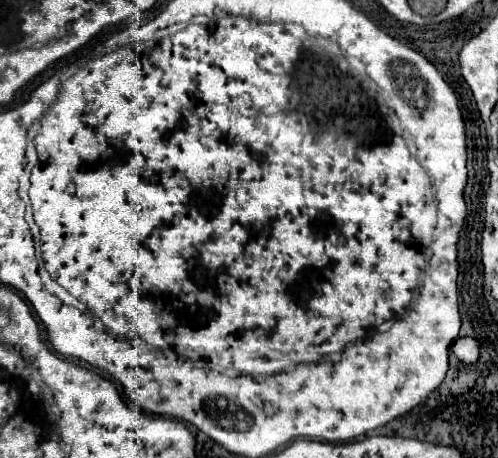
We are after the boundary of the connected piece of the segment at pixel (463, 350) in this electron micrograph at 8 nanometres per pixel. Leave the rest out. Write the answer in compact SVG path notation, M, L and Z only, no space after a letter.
M458 338L450 350L464 364L474 364L480 356L480 344L476 338Z

